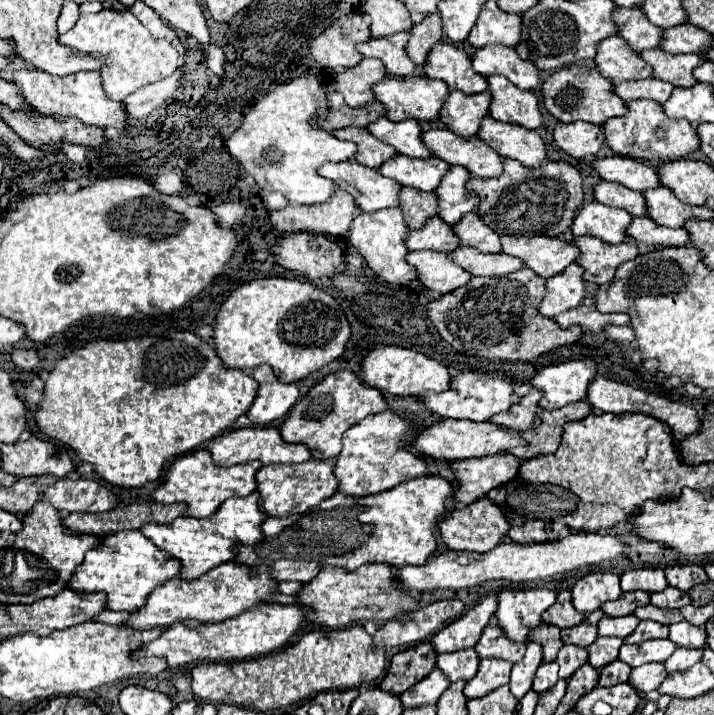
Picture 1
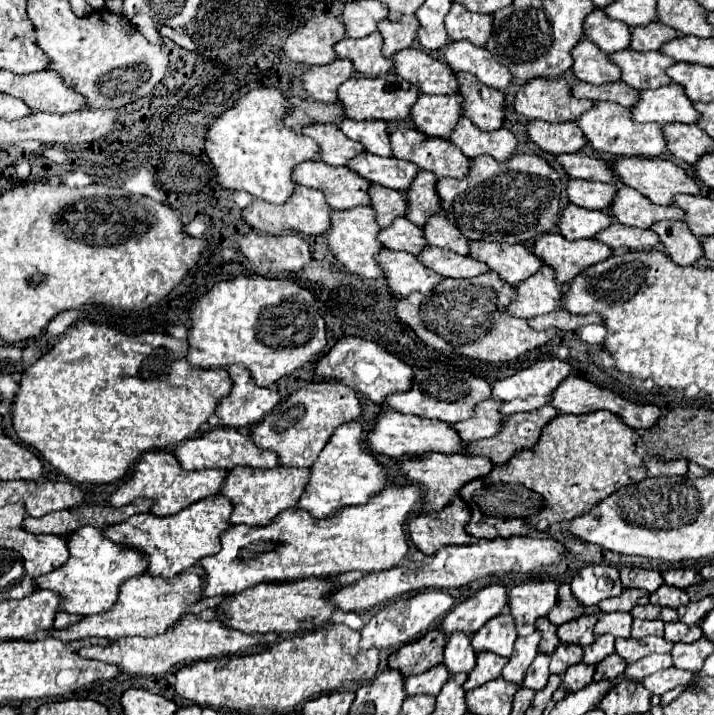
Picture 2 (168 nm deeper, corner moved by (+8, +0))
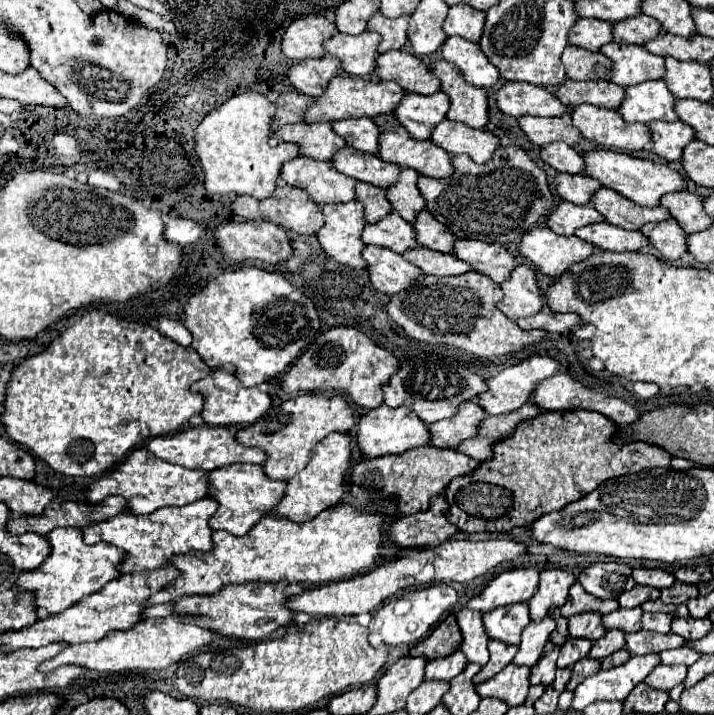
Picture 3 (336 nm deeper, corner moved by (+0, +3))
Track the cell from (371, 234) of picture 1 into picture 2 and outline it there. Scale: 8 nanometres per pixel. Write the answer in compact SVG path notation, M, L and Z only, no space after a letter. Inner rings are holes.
M357 206L353 210L331 210L331 228L327 232L327 244L333 256L345 266L347 272L359 274L363 278L383 278L381 268L377 268L377 262L373 256L383 248L377 240L377 228L375 214L369 206Z

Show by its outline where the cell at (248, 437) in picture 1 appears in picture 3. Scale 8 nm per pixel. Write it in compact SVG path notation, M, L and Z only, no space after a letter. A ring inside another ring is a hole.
M191 427L175 435L155 437L145 443L145 449L149 449L155 457L167 463L177 463L185 469L203 469L203 471L213 471L233 463L265 463L267 457L263 449L241 445L229 427Z

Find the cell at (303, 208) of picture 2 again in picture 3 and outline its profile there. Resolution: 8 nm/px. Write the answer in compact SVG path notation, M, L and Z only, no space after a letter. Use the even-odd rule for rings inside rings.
M279 185L275 189L273 197L263 199L263 201L259 201L255 197L249 197L249 195L237 197L233 201L233 211L239 217L255 219L255 221L271 221L275 225L281 225L283 229L289 229L289 231L295 231L295 233L301 233L301 235L315 235L317 229L321 229L321 225L323 225L319 205L313 203L313 199L303 189L297 189L293 185Z

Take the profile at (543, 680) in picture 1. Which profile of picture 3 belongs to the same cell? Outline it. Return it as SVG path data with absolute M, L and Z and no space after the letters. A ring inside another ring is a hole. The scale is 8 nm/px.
M547 645L545 647L545 653L543 657L537 661L537 665L531 667L531 685L551 685L553 683L553 677L555 677L555 661L557 661L557 655L559 655L559 647L557 645Z

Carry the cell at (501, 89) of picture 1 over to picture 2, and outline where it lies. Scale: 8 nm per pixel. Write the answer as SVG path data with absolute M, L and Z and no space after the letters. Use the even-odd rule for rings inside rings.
M455 72L459 94L463 96L461 114L467 116L481 130L497 130L503 126L503 94L485 88L475 76Z

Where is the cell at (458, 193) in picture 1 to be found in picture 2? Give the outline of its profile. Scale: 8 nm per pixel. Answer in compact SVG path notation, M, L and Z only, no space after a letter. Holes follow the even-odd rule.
M417 172L415 180L407 188L407 212L405 218L409 218L413 224L421 226L425 220L439 212L437 208L437 194L433 192L433 184L437 178L431 172Z

